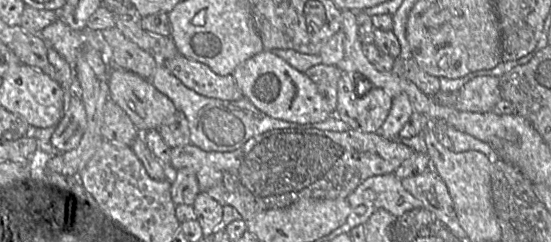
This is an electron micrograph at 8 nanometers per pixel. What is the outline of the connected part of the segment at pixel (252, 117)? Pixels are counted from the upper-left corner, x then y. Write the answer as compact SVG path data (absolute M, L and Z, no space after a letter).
M159 63L152 84L169 97L176 109L185 114L190 131L190 143L204 151L233 151L249 139L264 132L279 128L299 128L300 124L273 118L257 109L247 98L225 101L198 94L185 86L177 77Z

